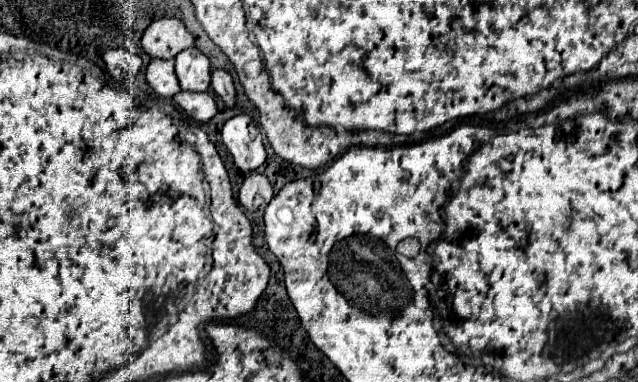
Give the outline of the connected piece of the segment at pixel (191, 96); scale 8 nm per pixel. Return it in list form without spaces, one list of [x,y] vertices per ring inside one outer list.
[[[180,90],[174,96],[174,102],[194,120],[198,122],[208,122],[210,118],[214,118],[218,114],[218,106],[216,100],[212,98],[210,92],[188,92],[188,90]]]

